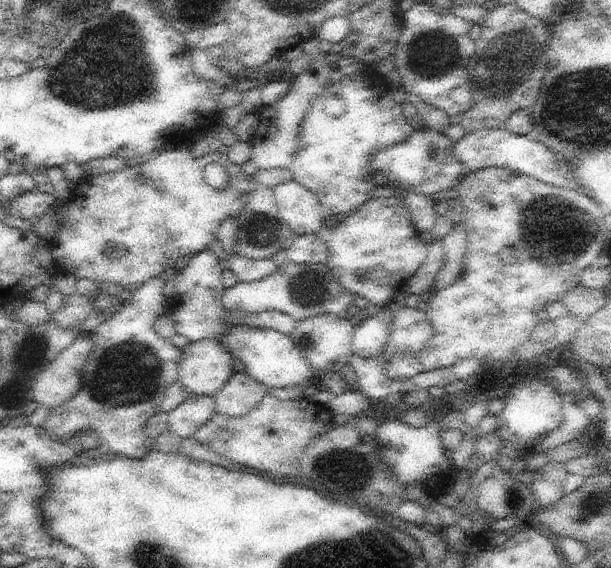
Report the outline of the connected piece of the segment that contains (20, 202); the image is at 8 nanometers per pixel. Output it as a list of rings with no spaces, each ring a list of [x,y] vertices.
[[[36,189],[28,191],[26,194],[22,194],[20,198],[7,203],[6,209],[10,215],[30,220],[32,224],[36,224],[42,218],[42,214],[46,214],[52,209],[55,201],[54,195]]]

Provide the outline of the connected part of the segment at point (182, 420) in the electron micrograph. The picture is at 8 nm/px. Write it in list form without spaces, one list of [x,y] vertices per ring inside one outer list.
[[[206,395],[190,396],[168,413],[169,429],[180,438],[192,438],[217,413],[215,400]]]

